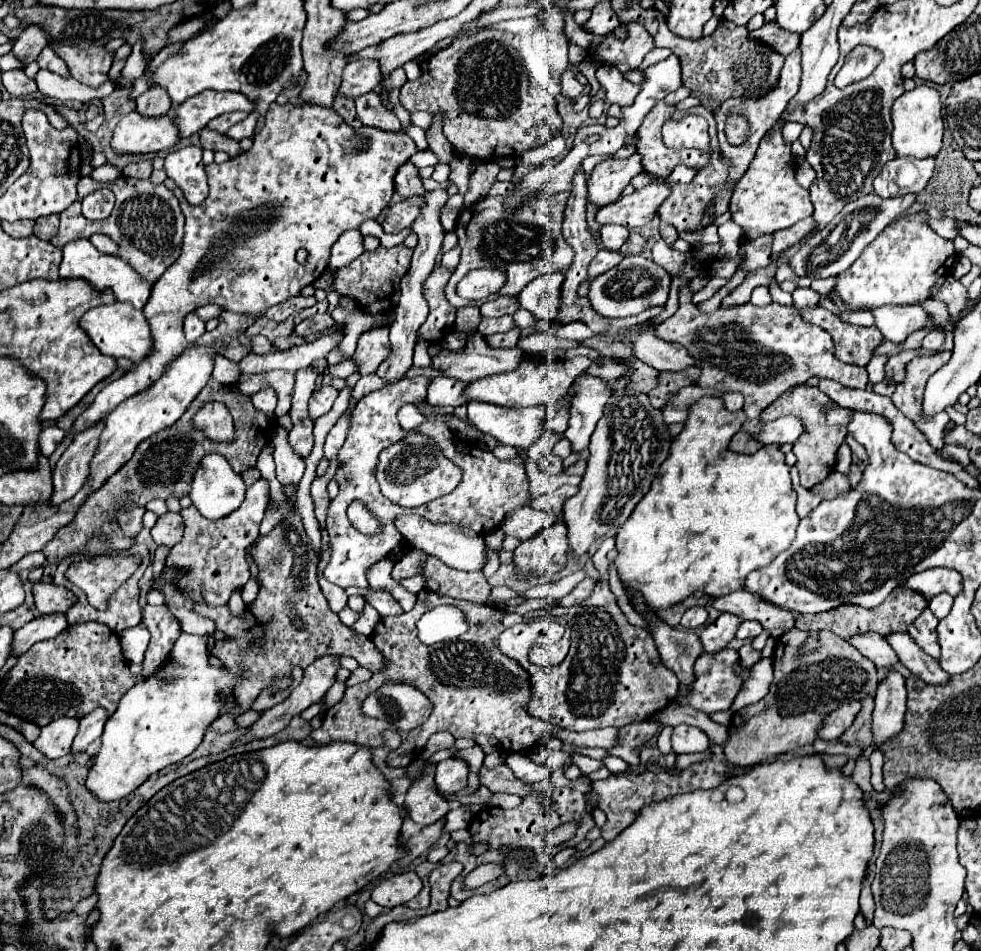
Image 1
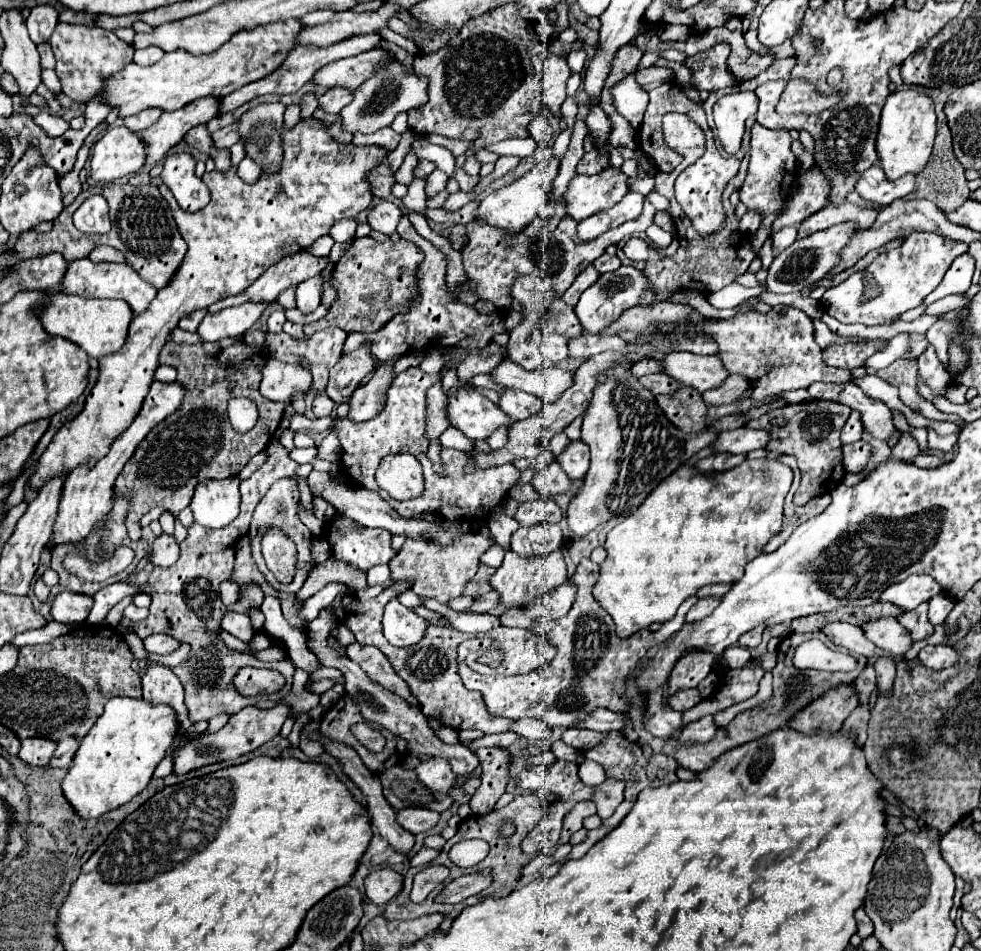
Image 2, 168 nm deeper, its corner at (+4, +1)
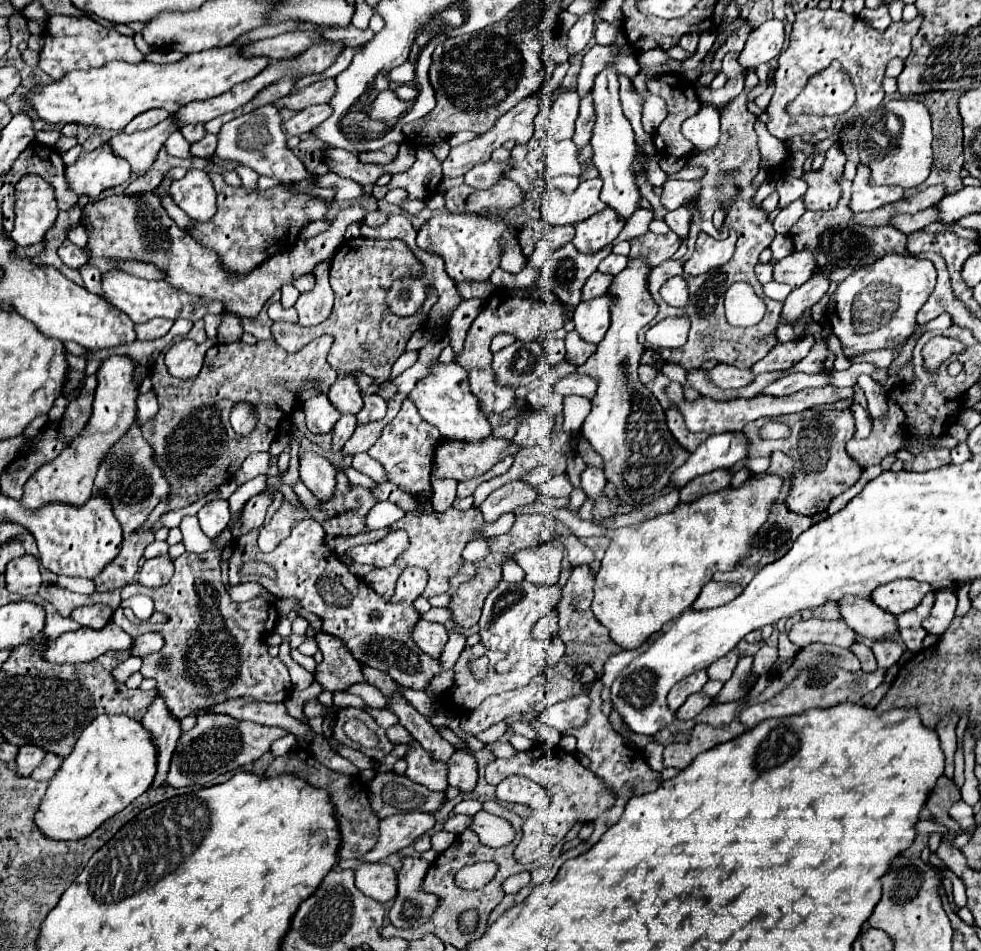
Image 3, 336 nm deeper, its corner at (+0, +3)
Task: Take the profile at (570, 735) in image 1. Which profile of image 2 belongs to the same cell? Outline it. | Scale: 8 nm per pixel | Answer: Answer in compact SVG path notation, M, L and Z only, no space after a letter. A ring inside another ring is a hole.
M518 719L518 721L514 721L510 731L518 733L520 737L526 737L528 741L538 741L538 739L548 739L550 737L548 727L538 719Z

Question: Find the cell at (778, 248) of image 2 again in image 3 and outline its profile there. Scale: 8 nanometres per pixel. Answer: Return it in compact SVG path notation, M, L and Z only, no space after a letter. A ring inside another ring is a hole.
M796 199L794 203L790 203L786 209L782 209L778 213L778 217L774 219L774 229L776 233L782 233L782 235L788 235L788 231L792 229L792 225L804 215L804 203L802 199Z

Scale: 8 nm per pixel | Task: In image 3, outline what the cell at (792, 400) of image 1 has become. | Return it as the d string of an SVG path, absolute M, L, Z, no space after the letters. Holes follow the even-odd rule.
M842 409L840 411L840 427L826 427L826 425L800 425L800 423L792 423L792 435L788 439L762 439L760 437L760 429L766 423L766 419L758 419L754 423L748 423L742 431L746 433L746 437L750 439L750 451L748 457L762 457L762 455L770 455L772 451L784 451L788 455L794 457L794 481L792 481L792 491L786 499L786 505L790 511L794 513L802 513L802 515L814 515L820 513L828 507L828 503L844 493L848 487L852 487L860 473L862 467L848 457L846 453L846 443L852 439L854 435L854 417L850 413L850 409Z

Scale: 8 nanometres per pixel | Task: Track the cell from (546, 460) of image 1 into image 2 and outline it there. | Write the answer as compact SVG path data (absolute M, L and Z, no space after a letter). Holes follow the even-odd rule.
M550 463L544 471L540 471L534 481L538 481L536 491L542 497L556 497L556 495L566 495L570 491L572 479L562 471L558 463ZM542 489L542 491L540 491Z

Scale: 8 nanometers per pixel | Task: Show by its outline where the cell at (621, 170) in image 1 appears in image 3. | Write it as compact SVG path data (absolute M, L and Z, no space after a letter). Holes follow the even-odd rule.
M602 179L582 181L572 193L548 189L542 203L542 221L546 221L546 225L576 225L600 213L606 209L606 203L600 201L600 191Z

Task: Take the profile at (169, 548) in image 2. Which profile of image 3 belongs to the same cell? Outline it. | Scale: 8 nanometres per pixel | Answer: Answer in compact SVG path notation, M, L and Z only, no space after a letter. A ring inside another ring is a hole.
M158 555L154 559L146 559L138 571L138 583L146 587L160 587L164 585L174 573L174 561L170 555Z

